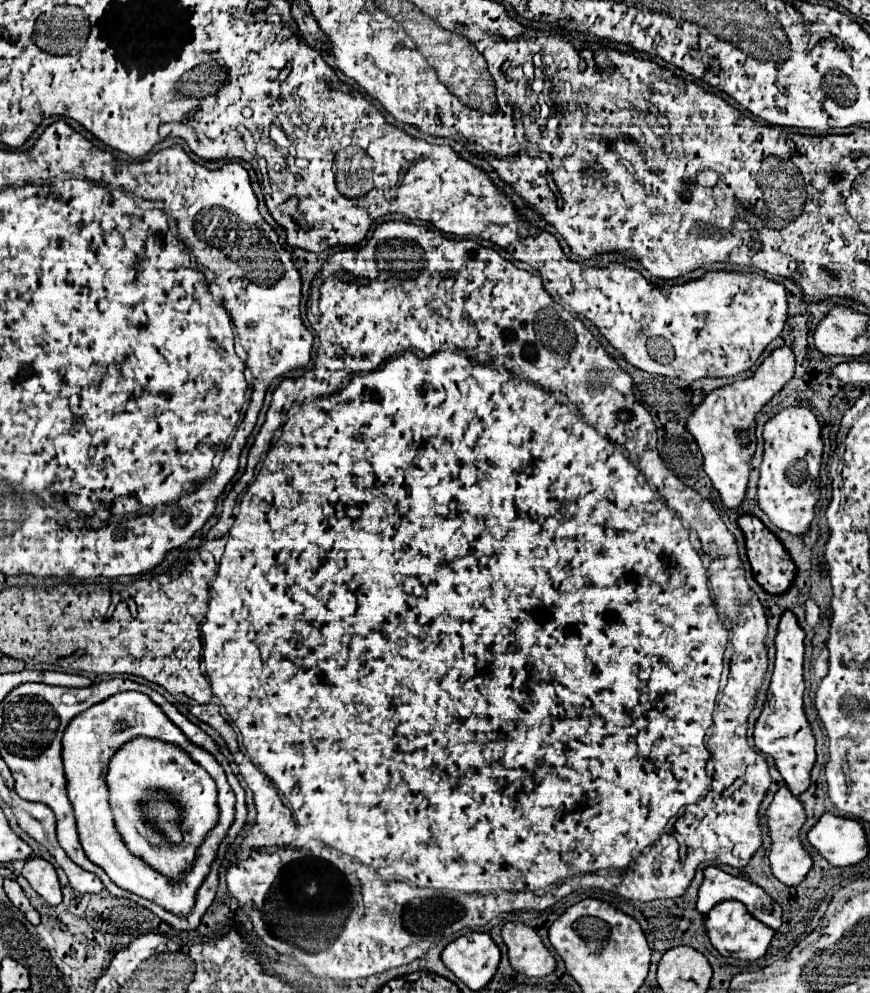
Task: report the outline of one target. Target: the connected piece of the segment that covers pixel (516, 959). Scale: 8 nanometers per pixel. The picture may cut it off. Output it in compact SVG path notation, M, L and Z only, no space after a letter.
M510 921L502 927L502 939L508 947L510 965L528 977L546 977L556 969L552 953L544 947L538 933L524 925Z

